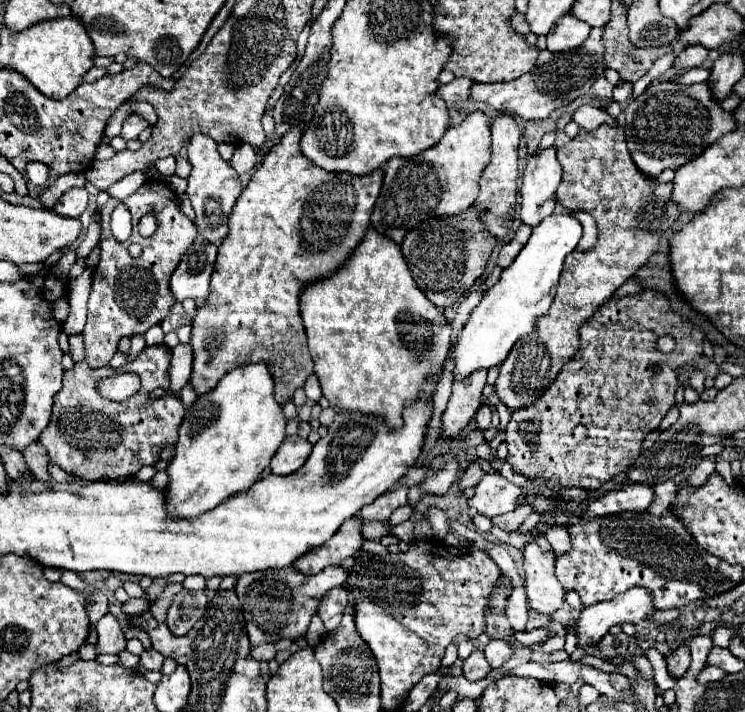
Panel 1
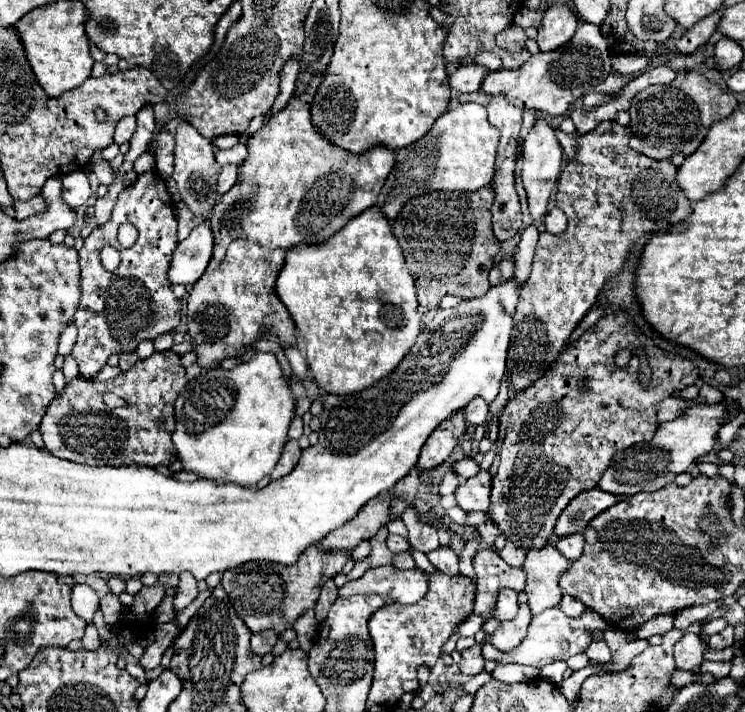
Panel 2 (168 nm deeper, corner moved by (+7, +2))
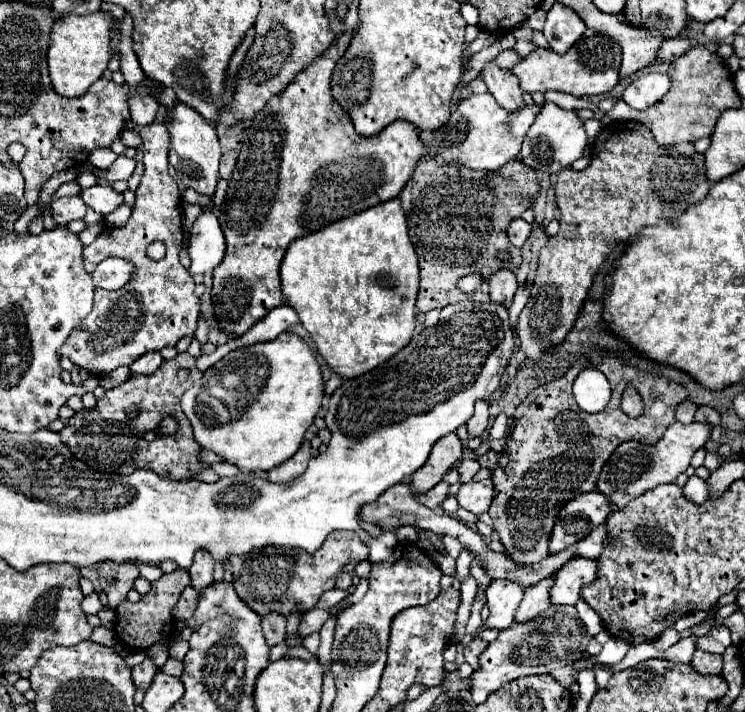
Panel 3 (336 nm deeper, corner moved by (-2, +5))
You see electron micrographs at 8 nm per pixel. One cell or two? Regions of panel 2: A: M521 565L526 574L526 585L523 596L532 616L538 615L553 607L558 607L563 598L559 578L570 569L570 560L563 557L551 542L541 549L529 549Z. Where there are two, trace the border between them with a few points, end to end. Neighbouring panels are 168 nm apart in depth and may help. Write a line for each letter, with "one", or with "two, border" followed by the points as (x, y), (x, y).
A: one

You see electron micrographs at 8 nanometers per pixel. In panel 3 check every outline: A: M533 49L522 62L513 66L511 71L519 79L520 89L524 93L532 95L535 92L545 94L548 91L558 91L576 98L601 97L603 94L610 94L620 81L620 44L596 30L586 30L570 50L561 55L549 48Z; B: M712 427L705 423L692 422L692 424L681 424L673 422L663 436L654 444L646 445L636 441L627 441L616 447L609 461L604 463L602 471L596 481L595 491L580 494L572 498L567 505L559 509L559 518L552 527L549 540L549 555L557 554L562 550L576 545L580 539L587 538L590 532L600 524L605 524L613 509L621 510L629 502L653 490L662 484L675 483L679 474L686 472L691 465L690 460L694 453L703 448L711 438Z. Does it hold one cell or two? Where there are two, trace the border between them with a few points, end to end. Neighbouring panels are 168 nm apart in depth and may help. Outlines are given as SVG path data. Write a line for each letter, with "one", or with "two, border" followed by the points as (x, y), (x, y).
A: one
B: two, border (595, 491), (601, 493), (608, 500), (612, 509)

